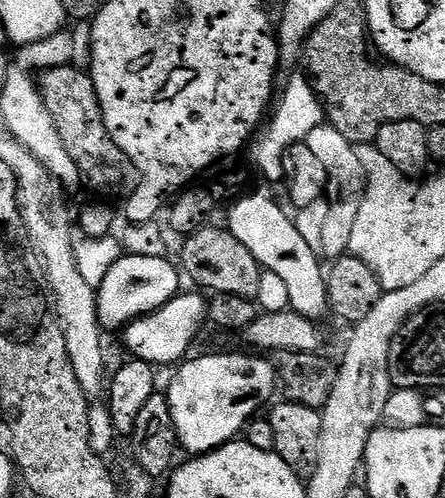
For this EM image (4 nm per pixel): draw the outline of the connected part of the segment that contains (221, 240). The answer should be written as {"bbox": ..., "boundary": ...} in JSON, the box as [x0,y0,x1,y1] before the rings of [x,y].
{"bbox":[180,227,264,299],"boundary":[[[203,227],[185,238],[186,246],[182,249],[182,261],[180,260],[185,276],[187,273],[196,284],[203,285],[198,287],[203,290],[210,289],[211,294],[227,293],[251,299],[257,298],[264,270],[252,255],[252,251],[248,251],[248,247],[240,243],[240,239],[231,235],[229,228],[210,228]]]}

